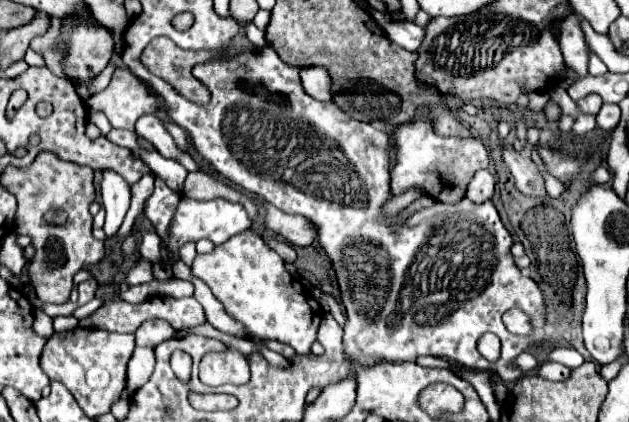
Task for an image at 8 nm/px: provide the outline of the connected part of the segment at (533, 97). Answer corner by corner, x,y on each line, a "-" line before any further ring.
527,92
529,96
529,108
531,110
541,110
547,104
547,92

